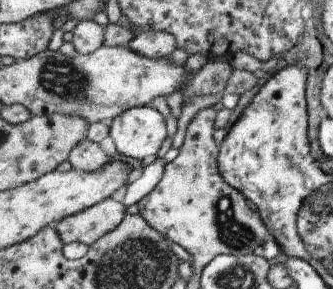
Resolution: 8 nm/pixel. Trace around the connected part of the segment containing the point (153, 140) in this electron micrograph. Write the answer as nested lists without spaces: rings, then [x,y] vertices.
[[[145,105],[129,109],[113,121],[112,138],[122,155],[147,159],[157,155],[165,145],[167,118],[159,111]]]

